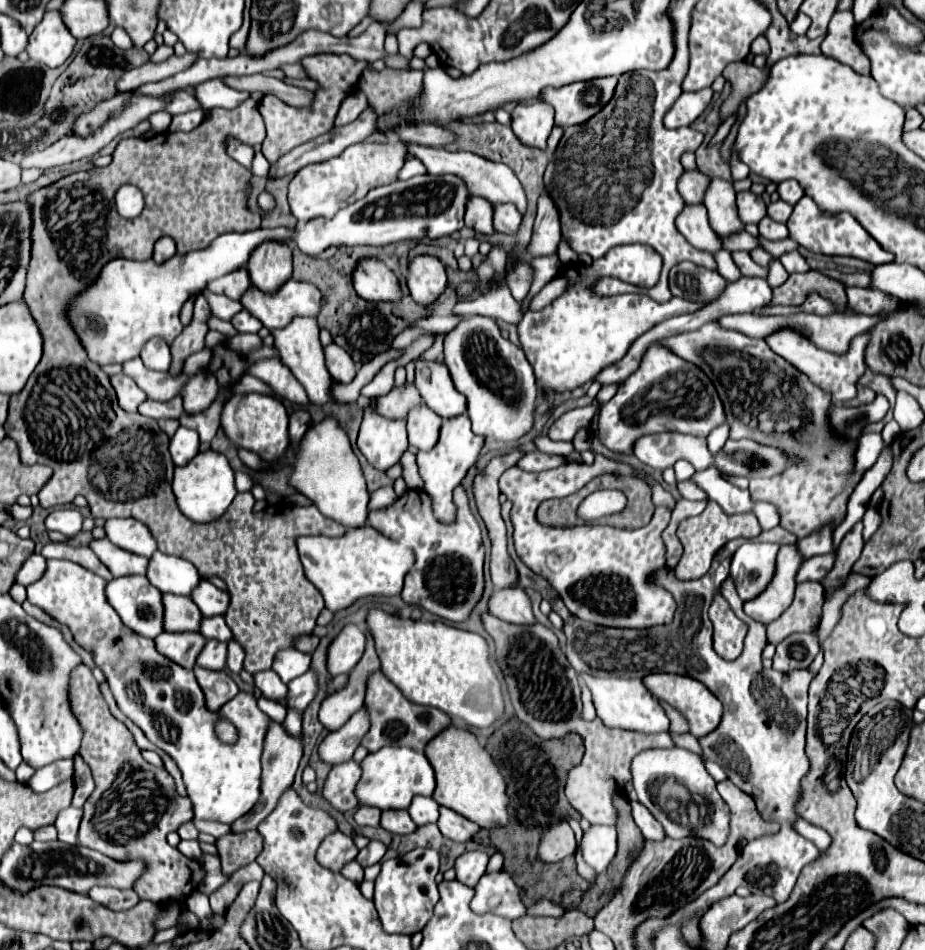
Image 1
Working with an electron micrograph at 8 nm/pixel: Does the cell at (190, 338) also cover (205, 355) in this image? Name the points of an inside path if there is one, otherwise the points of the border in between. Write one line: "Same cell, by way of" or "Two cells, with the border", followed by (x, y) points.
Two cells, with the border (184, 372), (183, 367), (186, 363), (186, 360), (192, 354), (200, 352), (200, 350), (203, 350), (205, 347)

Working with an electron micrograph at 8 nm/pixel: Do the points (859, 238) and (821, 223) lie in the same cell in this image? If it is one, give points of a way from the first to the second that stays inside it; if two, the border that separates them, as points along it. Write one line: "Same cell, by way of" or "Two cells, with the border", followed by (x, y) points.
Same cell, by way of (831, 229), (823, 221)

